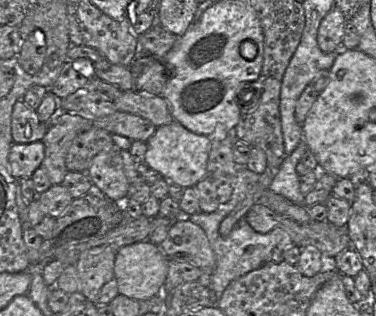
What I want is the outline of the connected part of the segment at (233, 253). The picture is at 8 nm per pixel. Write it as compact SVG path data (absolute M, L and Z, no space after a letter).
M238 166L230 199L212 213L198 212L188 217L188 220L204 230L216 255L216 265L213 269L209 288L215 292L219 299L232 280L256 270L268 262L278 263L282 261L284 250L290 246L295 246L289 234L282 228L274 228L266 234L261 234L248 224L245 216L238 221L229 235L222 237L219 234L222 220L245 198L247 190L258 181L259 176L246 166Z

